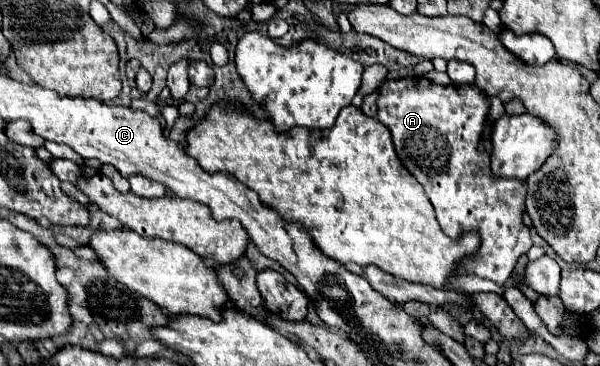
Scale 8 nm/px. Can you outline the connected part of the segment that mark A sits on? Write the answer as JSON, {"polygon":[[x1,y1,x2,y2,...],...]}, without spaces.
{"polygon":[[421,76,385,82,377,100,377,118,389,128,405,168,423,184,441,216,441,228,451,238,471,230,481,234,479,252,465,258,459,272,505,284,517,258,533,246,529,228,523,224,527,182,495,178,489,154,477,150,487,114,489,98,475,84,439,86]]}

